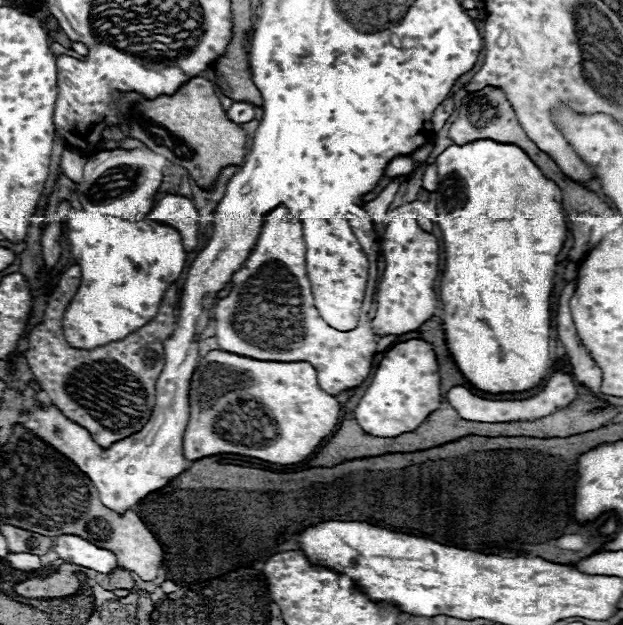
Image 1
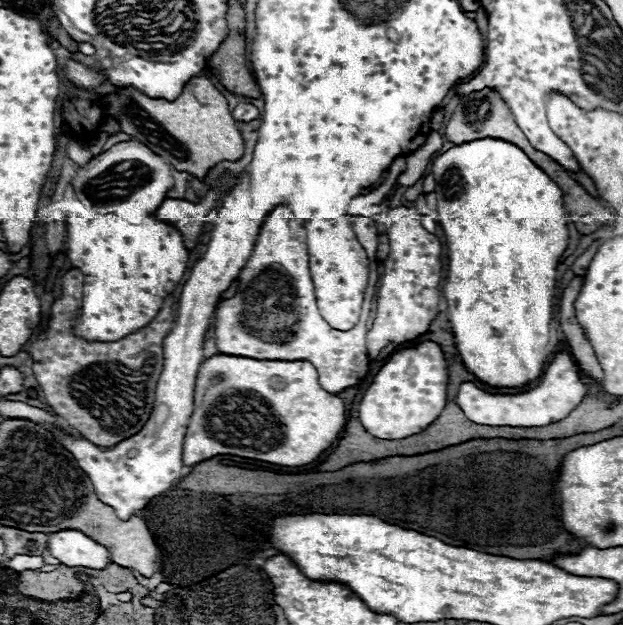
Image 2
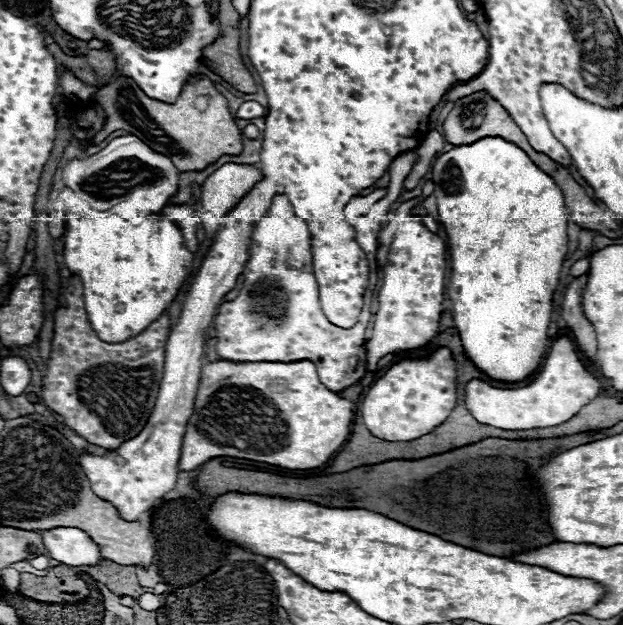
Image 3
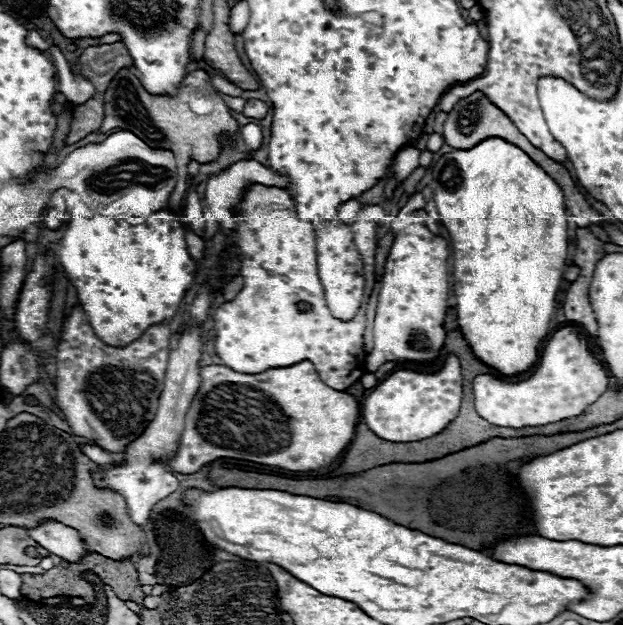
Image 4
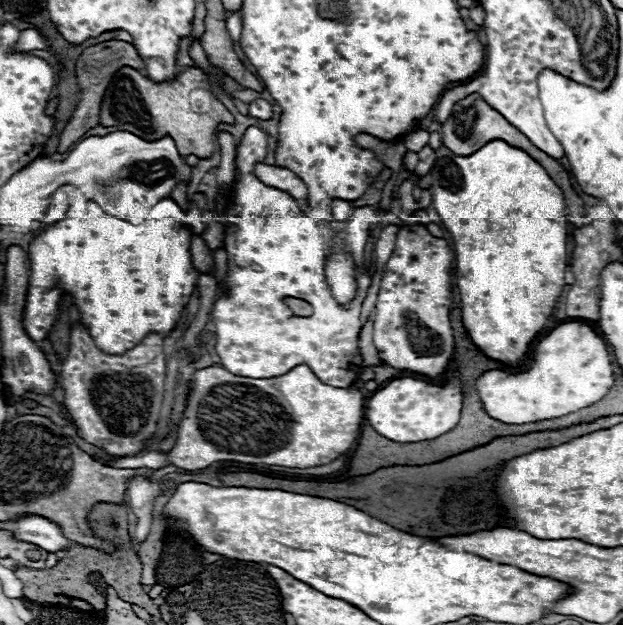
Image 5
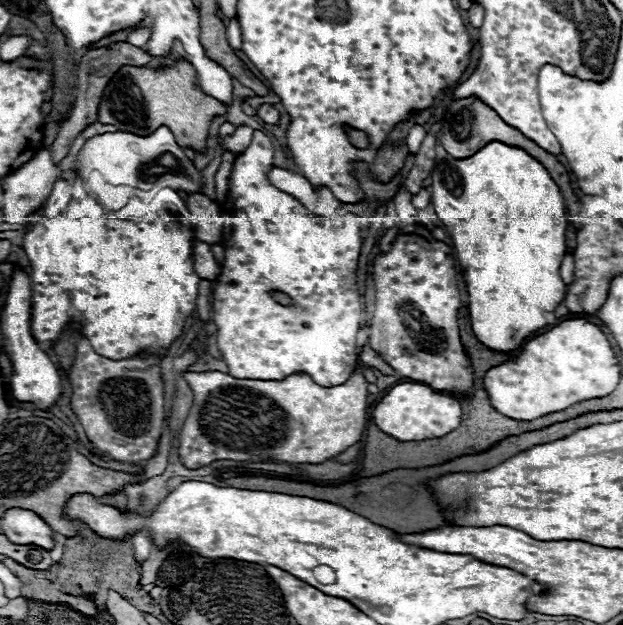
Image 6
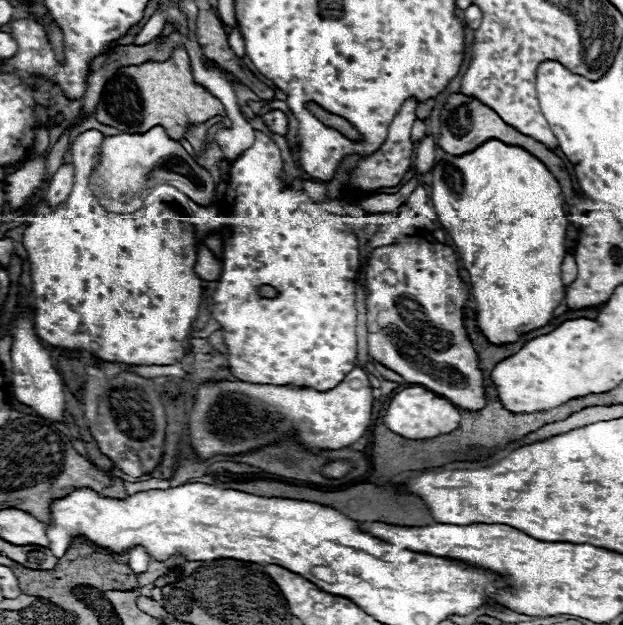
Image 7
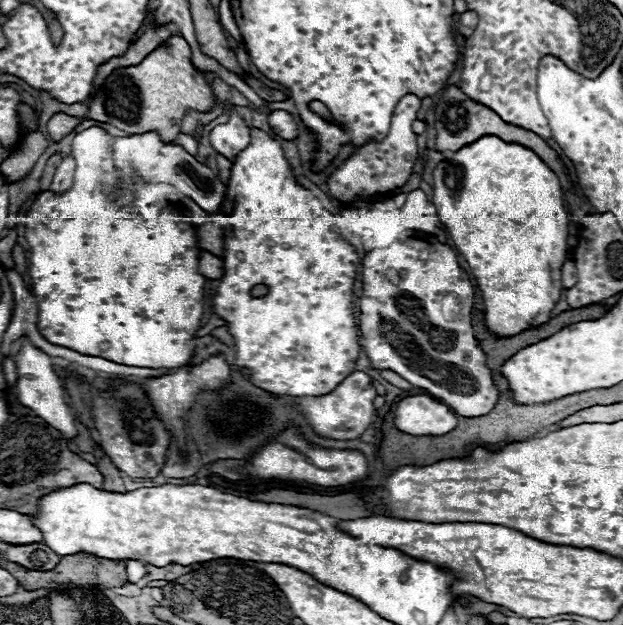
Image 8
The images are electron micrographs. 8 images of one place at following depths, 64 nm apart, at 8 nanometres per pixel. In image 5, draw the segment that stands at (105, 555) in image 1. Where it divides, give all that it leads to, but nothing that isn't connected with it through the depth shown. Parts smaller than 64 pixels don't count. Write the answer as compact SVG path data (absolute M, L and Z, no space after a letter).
M34 514L14 520L12 532L22 542L36 542L36 546L40 546L48 552L60 552L70 544L70 540L64 538L62 530L54 522L50 522L42 516L34 516Z

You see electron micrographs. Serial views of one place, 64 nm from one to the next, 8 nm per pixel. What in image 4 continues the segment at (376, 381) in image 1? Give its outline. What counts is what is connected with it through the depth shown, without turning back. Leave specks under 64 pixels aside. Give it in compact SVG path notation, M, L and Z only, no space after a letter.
M448 354L444 366L434 372L424 370L396 370L390 378L382 380L364 400L362 420L374 430L376 436L388 442L416 442L416 438L430 438L444 430L458 414L462 404L462 374L458 358Z

